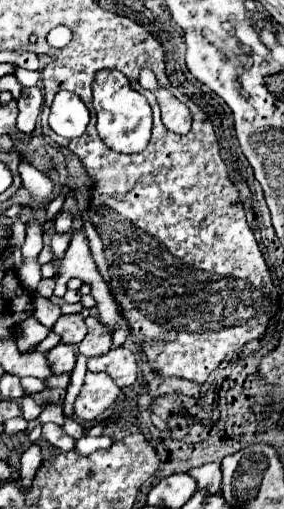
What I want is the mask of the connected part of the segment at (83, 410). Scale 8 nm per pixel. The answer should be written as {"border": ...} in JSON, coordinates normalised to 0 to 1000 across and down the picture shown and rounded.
{"border":[[[306,729],[285,772],[264,788],[264,815],[313,827],[349,819],[419,776],[419,760],[384,737]]]}

